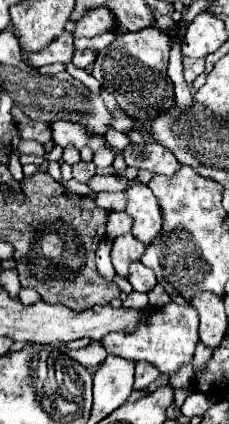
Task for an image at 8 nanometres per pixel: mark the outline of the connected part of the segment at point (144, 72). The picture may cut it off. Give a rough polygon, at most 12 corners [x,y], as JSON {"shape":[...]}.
{"shape":[[125,33],[93,75],[121,111],[151,129],[175,105],[171,37]]}

